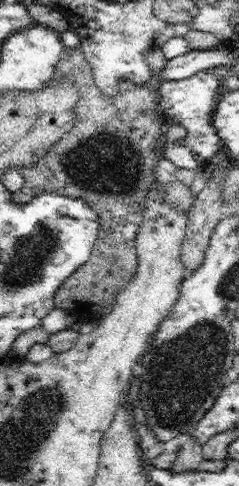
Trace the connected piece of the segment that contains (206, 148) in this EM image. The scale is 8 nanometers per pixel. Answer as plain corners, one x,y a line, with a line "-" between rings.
214,69
206,71
197,71
191,77
181,79
180,81
163,81
157,86
160,96
159,109
162,115
165,115
170,122
176,122
185,127
187,133
181,141
175,141
191,150
193,155
204,163
216,163
222,160
221,139
217,135
214,125
211,124
211,117
217,109
217,96
220,80
214,75

